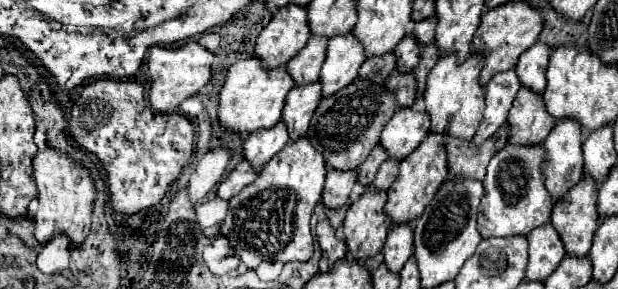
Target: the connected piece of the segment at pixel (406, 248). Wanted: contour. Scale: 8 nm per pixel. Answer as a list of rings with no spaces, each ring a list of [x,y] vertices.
[[[394,225],[388,231],[388,239],[384,245],[384,263],[390,271],[398,273],[408,257],[412,255],[412,225]]]

